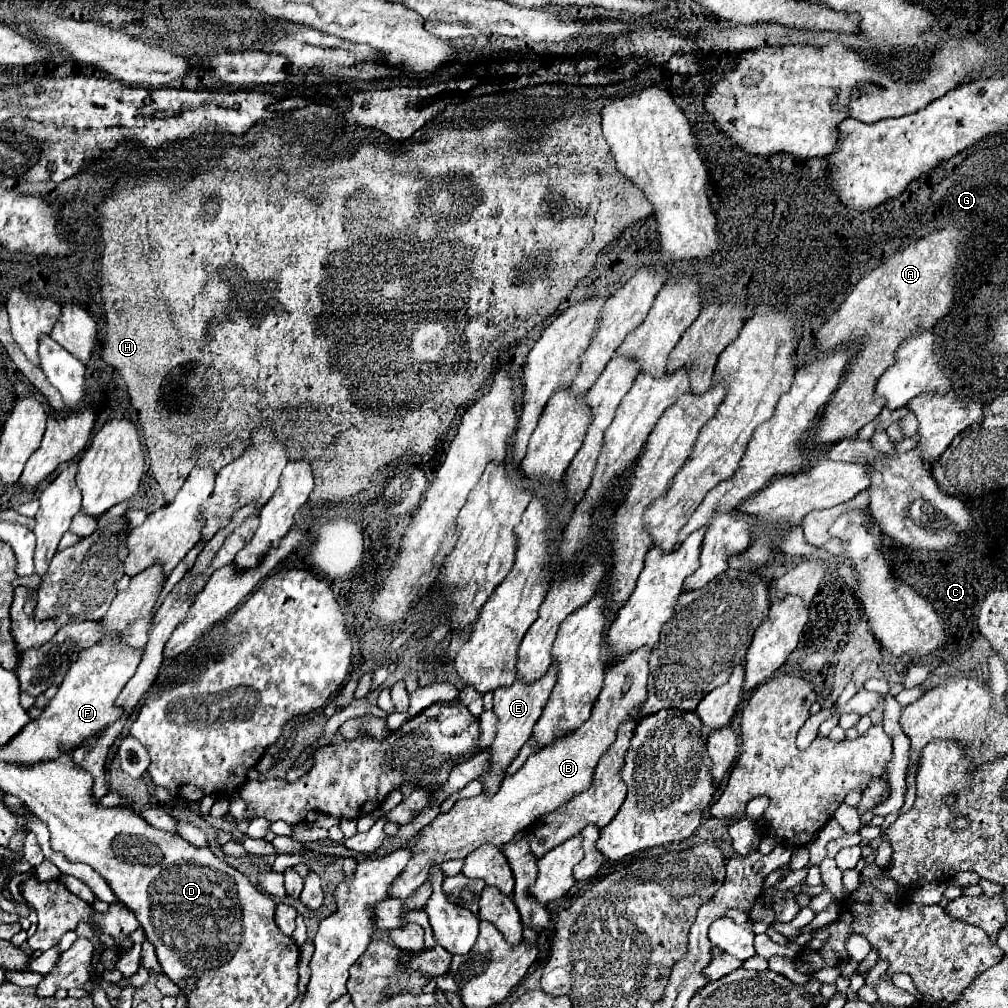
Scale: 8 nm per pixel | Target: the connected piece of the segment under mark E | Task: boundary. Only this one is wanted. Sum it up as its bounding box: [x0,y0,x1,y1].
[481,666,555,796]

